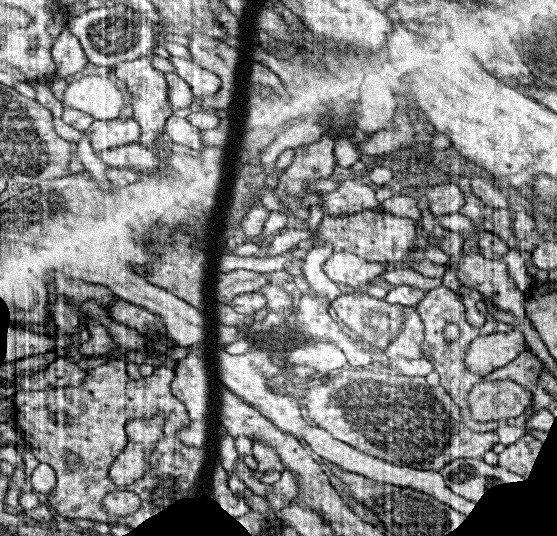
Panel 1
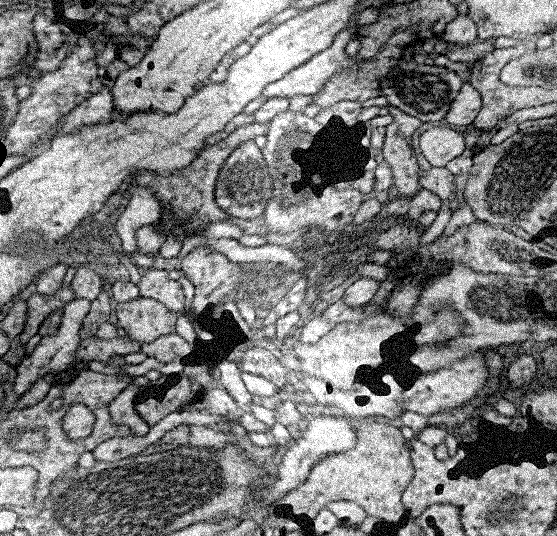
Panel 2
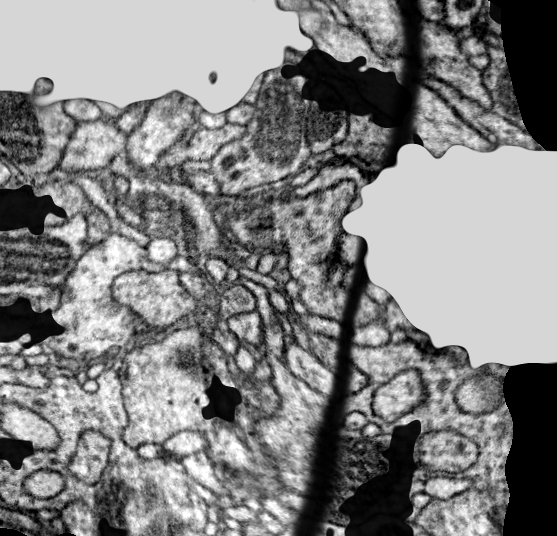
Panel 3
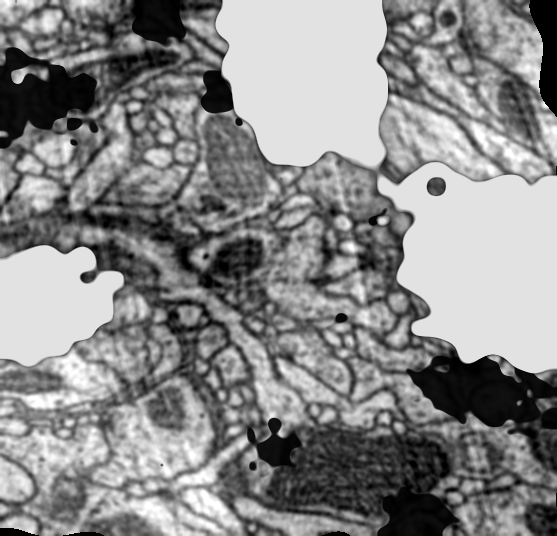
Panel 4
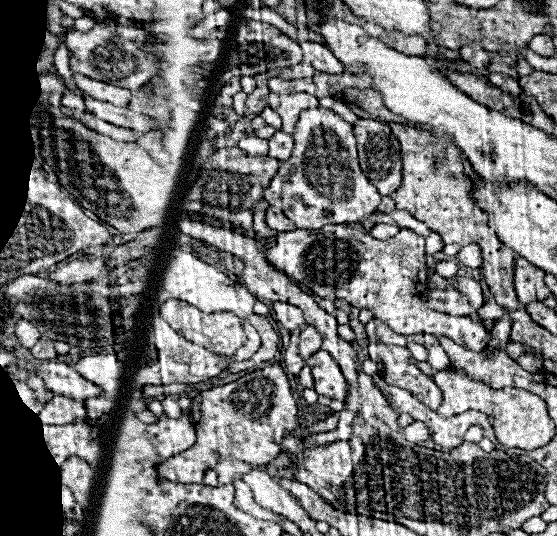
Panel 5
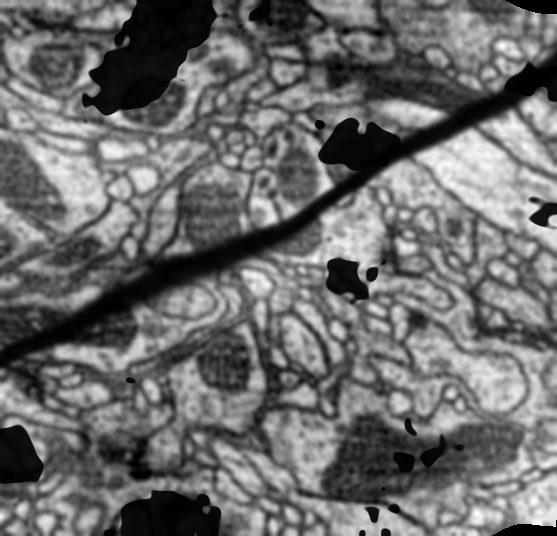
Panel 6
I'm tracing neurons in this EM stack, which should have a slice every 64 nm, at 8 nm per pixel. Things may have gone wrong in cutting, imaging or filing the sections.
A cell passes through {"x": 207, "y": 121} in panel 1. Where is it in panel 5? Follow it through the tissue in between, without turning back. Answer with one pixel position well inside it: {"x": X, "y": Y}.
{"x": 257, "y": 148}

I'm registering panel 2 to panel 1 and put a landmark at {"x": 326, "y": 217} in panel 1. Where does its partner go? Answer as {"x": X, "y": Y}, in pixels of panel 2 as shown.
{"x": 183, "y": 304}

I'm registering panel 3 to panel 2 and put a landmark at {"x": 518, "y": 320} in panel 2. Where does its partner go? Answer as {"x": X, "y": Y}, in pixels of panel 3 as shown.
{"x": 26, "y": 275}

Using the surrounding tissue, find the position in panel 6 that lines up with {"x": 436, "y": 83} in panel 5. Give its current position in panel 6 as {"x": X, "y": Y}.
{"x": 405, "y": 92}

